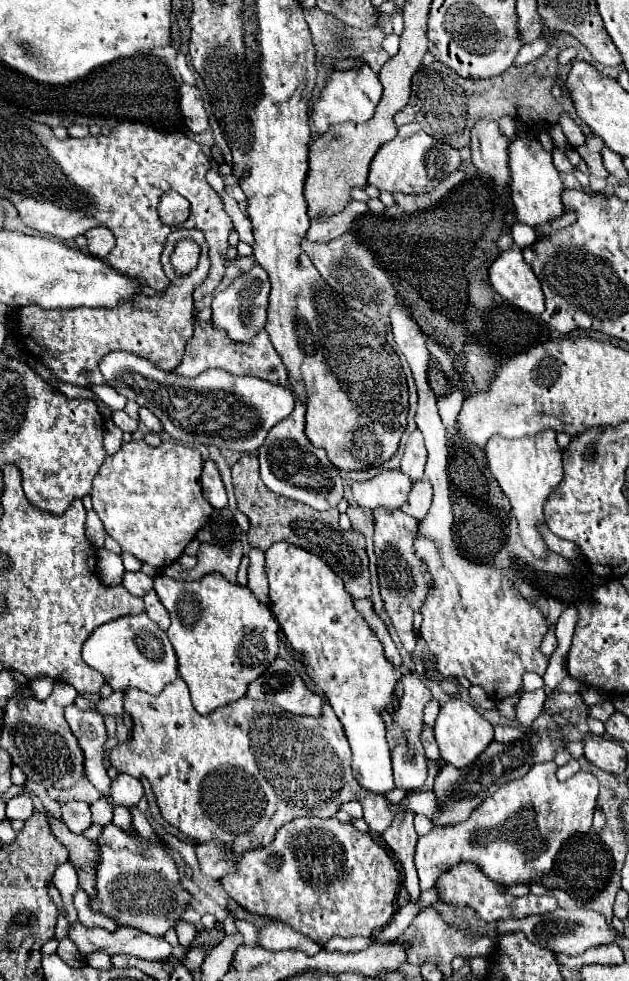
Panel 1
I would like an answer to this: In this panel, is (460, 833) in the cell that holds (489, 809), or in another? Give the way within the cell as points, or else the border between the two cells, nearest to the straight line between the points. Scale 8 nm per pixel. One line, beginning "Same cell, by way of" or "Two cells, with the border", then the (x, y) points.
Same cell, by way of (474, 819)

